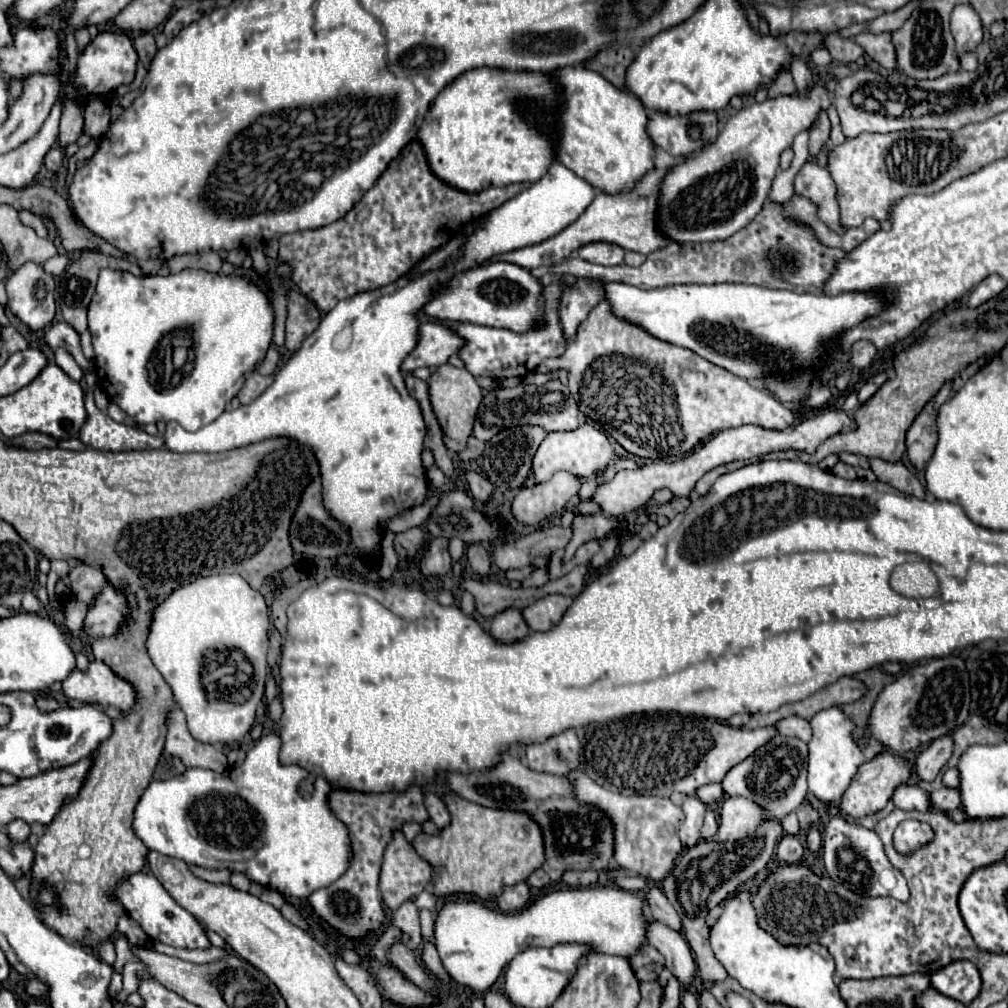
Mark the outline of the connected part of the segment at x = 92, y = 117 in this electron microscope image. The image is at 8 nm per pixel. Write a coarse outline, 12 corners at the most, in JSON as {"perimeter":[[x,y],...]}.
{"perimeter":[[98,98],[84,110],[84,132],[94,138],[106,134],[110,110]]}

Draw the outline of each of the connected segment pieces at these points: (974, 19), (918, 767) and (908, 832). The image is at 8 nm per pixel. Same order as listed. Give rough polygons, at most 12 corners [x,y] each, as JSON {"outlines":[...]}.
{"outlines":[[[970,4],[954,6],[950,28],[958,56],[982,42],[984,28]],[[950,736],[936,738],[916,756],[922,780],[936,778],[950,758]],[[904,820],[894,848],[908,856],[934,838],[926,822]]]}

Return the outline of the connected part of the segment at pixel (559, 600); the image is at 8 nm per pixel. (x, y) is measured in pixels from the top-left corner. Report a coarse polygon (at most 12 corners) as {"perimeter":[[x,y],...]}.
{"perimeter":[[548,594],[522,610],[532,632],[548,632],[572,598]]}

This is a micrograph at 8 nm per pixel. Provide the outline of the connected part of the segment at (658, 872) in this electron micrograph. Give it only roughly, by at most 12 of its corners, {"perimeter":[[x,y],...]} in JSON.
{"perimeter":[[582,770],[574,798],[604,812],[614,860],[664,880],[684,812],[668,798],[614,794]]}

